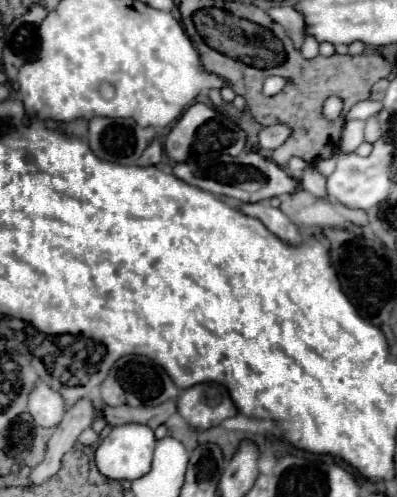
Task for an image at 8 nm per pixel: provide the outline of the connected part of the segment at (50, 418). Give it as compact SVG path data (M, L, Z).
M41 382L31 390L27 400L27 410L37 426L53 428L61 422L65 414L65 400L61 400L59 392L53 392L53 388Z

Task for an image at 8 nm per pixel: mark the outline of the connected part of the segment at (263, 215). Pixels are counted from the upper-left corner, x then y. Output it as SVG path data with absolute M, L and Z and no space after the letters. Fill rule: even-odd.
M243 202L237 206L237 210L241 210L247 216L259 218L275 236L289 244L301 244L303 240L295 224L279 208L273 208L267 202Z

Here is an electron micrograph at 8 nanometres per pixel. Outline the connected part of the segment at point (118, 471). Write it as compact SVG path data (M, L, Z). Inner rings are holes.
M121 424L113 426L111 432L101 440L97 452L95 452L95 462L101 474L113 480L135 480L137 476L143 476L151 468L151 458L153 458L153 448L155 448L155 436L153 430L145 424Z

